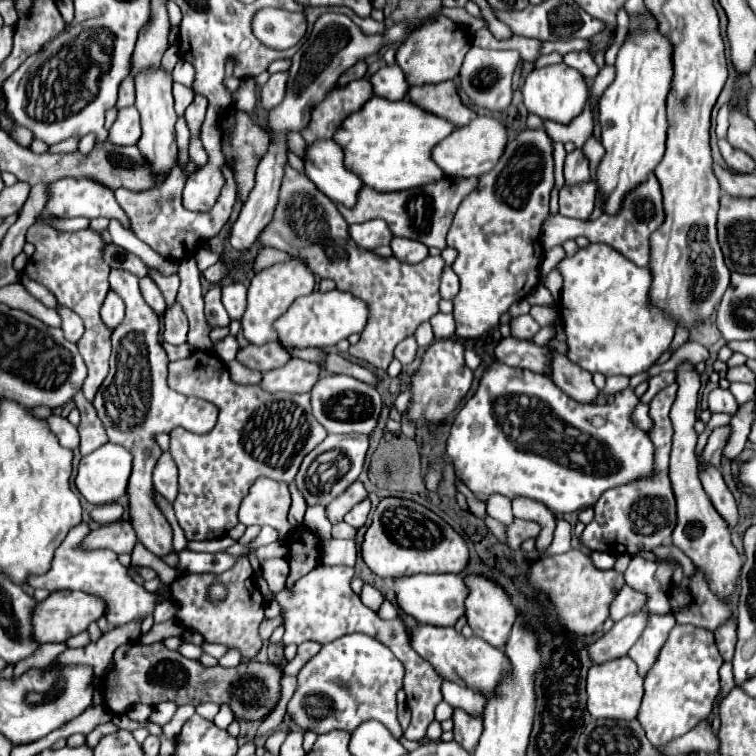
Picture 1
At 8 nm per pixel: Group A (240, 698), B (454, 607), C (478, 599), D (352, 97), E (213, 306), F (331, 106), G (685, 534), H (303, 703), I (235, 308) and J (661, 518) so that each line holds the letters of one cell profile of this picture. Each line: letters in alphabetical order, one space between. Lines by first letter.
A
B
C
D F
E
G
H
I
J

